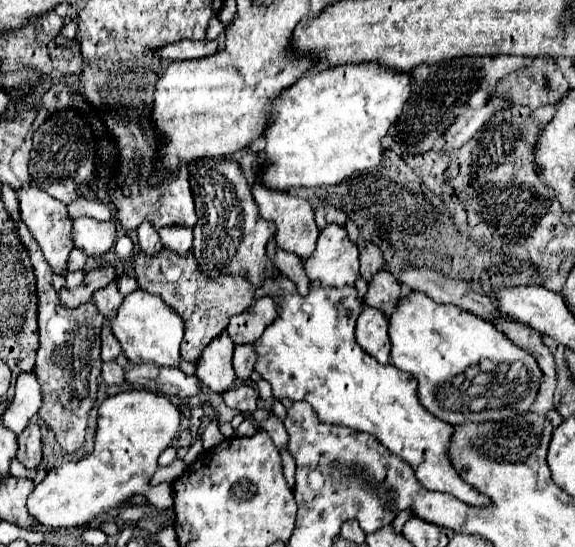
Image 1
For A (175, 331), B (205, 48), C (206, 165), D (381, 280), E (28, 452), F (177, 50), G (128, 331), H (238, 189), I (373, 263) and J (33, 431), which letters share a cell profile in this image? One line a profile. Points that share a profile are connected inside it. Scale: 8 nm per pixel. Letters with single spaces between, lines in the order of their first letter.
A G
B F
C H
D
E J
I

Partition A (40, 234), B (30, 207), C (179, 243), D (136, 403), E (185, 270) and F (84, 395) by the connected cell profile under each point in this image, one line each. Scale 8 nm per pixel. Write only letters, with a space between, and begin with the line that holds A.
A B
C
D
E
F

